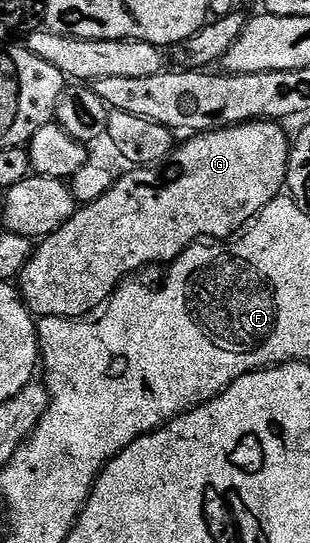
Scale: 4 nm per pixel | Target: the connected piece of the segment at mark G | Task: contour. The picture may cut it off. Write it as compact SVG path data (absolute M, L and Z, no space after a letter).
M263 120L260 122L245 122L239 126L229 126L223 130L208 130L195 133L186 143L179 145L170 151L170 154L156 166L140 166L127 169L127 174L117 179L114 187L100 200L79 205L74 215L70 217L59 230L52 232L48 237L37 243L33 256L22 270L16 285L30 313L38 318L76 318L85 319L95 312L101 311L106 303L110 301L114 291L127 281L137 270L150 266L153 262L169 264L179 258L189 246L195 245L199 240L229 240L239 233L254 217L261 212L273 198L279 197L287 189L286 173L290 163L290 147L292 145L291 135L281 130L279 123L274 120Z

